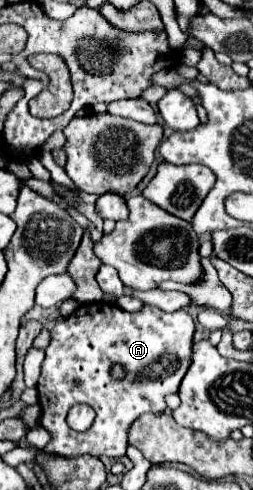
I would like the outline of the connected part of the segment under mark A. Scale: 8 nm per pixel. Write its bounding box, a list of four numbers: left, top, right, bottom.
[37,302,195,460]

